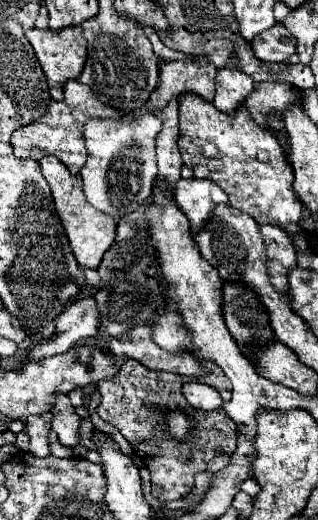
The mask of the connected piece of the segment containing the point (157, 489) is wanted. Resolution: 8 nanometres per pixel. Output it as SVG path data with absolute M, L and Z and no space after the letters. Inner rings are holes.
M123 361L119 365L117 377L99 381L97 389L101 391L101 403L97 407L97 413L103 421L111 423L121 431L121 435L129 441L133 447L135 455L147 465L151 473L151 493L157 499L165 501L175 501L183 499L189 495L193 487L193 477L195 473L207 471L207 465L213 457L219 455L231 455L235 451L235 423L231 417L227 417L227 411L223 407L215 411L203 411L195 409L187 403L187 399L181 393L183 383L187 381L203 381L211 385L213 389L219 391L223 401L231 399L231 383L223 375L221 369L217 369L211 363L211 371L203 377L185 377L185 375L175 375L175 373L163 373L163 371L151 371L143 369L137 361ZM165 409L183 409L187 415L193 417L193 437L187 443L175 441L169 433L167 427L163 425Z

